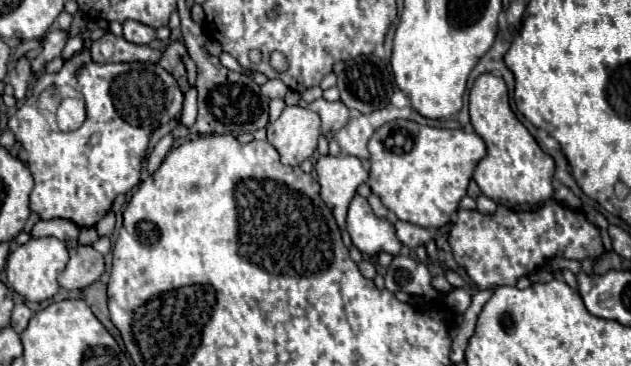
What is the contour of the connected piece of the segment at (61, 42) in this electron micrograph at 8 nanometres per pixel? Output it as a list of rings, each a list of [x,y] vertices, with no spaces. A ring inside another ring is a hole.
[[[53,30],[53,32],[49,32],[49,34],[45,36],[41,56],[35,58],[35,60],[31,60],[31,70],[33,72],[39,72],[49,60],[61,56],[67,38],[69,38],[69,30]]]

